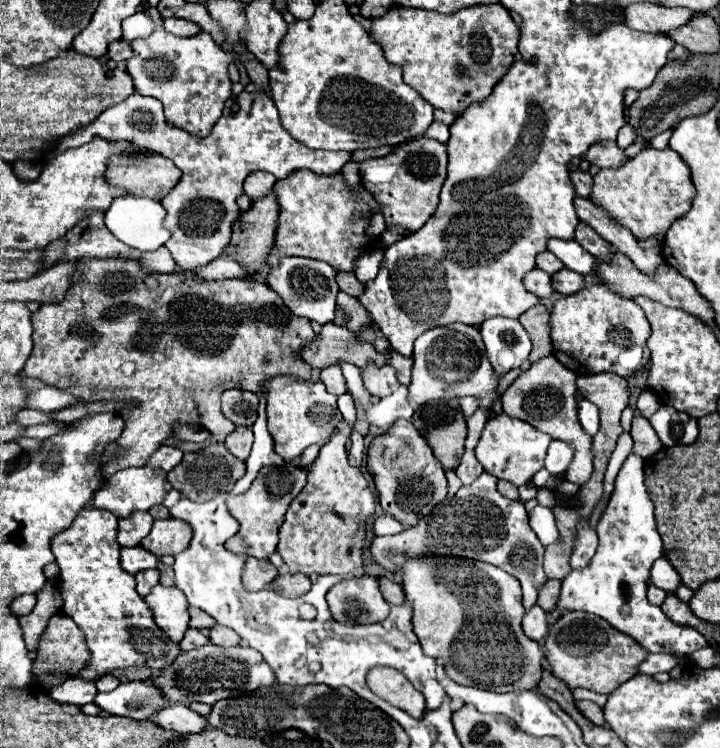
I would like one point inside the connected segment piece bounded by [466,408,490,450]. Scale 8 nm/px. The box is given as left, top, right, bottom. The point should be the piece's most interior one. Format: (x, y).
(476, 422)

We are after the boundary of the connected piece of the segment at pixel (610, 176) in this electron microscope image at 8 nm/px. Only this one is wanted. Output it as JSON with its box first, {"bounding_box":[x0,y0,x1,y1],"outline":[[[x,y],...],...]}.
{"bounding_box":[592,148,696,240],"outline":[[[644,148],[638,156],[624,162],[620,168],[602,168],[596,174],[592,200],[596,206],[608,210],[622,226],[642,240],[658,234],[666,234],[676,218],[682,218],[696,196],[690,168],[674,150]]]}

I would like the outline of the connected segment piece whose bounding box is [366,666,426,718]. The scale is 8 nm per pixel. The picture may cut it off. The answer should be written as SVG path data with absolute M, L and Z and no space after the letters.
M376 666L368 672L366 682L368 682L368 688L376 696L380 696L386 702L406 710L414 718L420 718L420 714L424 714L424 710L426 710L424 696L396 668Z

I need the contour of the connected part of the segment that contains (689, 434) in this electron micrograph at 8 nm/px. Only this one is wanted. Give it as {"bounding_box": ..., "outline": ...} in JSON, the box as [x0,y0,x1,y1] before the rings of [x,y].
{"bounding_box":[650,406,698,446],"outline":[[[660,406],[660,410],[650,416],[650,424],[656,430],[656,434],[658,434],[658,438],[660,438],[660,442],[664,446],[692,444],[698,438],[698,420],[692,418],[692,416],[688,416],[686,412],[680,412],[676,408],[672,408],[672,406]]]}

